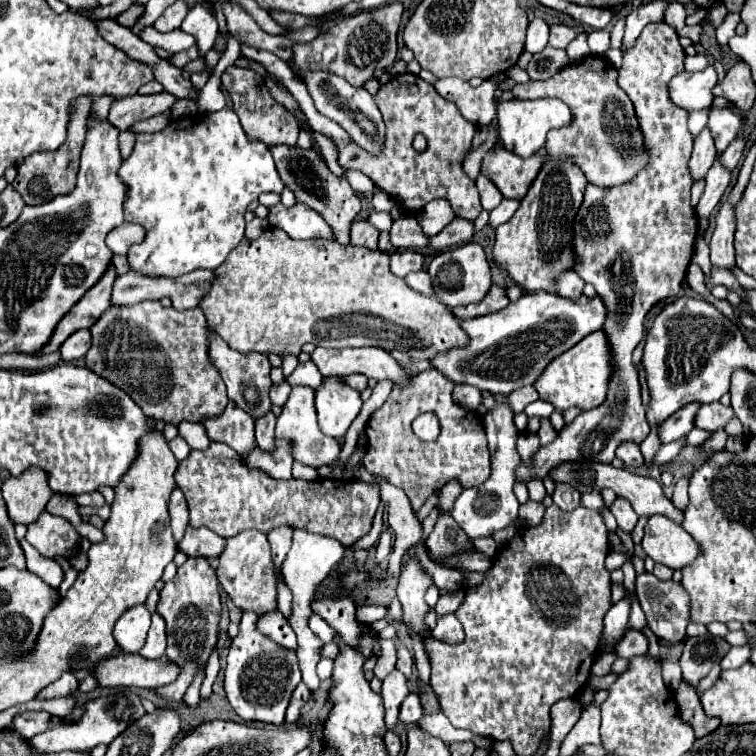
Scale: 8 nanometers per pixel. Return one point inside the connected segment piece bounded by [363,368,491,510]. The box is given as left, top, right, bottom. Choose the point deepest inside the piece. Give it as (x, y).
(419, 468)

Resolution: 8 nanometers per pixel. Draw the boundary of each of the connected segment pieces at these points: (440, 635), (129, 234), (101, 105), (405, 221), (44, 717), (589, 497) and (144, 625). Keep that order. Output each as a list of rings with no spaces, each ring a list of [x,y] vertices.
[[[446,614],[438,616],[437,626],[431,630],[431,636],[453,644],[453,642],[461,642],[461,638],[465,638],[465,632],[461,628],[461,622],[455,618],[454,614]]]
[[[123,222],[121,226],[113,228],[107,234],[107,246],[115,252],[115,254],[127,254],[131,244],[141,242],[141,238],[145,238],[145,230],[139,224],[131,224],[131,222]]]
[[[109,96],[97,98],[97,100],[93,102],[93,106],[91,106],[91,118],[95,118],[95,120],[105,120],[111,102],[113,102],[113,98],[109,98]]]
[[[401,216],[393,222],[393,226],[389,230],[389,240],[391,240],[393,248],[397,248],[397,250],[401,250],[401,248],[419,250],[419,248],[425,248],[429,242],[429,238],[421,232],[417,220],[407,218],[407,216]]]
[[[23,712],[13,720],[13,728],[29,740],[41,732],[47,732],[51,718],[53,716],[49,712]]]
[[[587,492],[587,494],[583,494],[581,504],[583,504],[585,508],[593,508],[593,510],[603,510],[603,508],[607,508],[599,492]]]
[[[141,604],[137,608],[129,608],[117,620],[113,636],[123,652],[139,652],[145,644],[147,630],[151,626],[151,612]]]

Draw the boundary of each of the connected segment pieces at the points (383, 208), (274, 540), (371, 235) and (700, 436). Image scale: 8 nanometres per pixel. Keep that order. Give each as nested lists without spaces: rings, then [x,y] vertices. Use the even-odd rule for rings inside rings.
[[[375,192],[371,202],[373,202],[373,208],[379,210],[379,212],[389,212],[395,206],[395,202],[391,198],[387,198],[383,192]]]
[[[279,526],[279,528],[273,528],[273,530],[267,534],[277,570],[279,570],[281,562],[285,560],[287,552],[289,552],[289,548],[291,548],[291,536],[293,536],[293,528],[289,528],[289,526]]]
[[[359,220],[353,222],[351,226],[351,244],[355,246],[367,246],[367,248],[377,248],[377,238],[379,238],[379,230],[375,226],[371,226],[367,220]]]
[[[693,428],[687,436],[685,436],[685,446],[697,446],[697,444],[703,444],[711,434],[705,432],[705,430],[699,430],[699,428]]]

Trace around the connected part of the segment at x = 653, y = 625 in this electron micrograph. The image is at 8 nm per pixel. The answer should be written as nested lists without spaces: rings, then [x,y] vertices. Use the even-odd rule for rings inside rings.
[[[643,572],[637,576],[635,582],[636,596],[647,616],[647,624],[649,628],[659,636],[665,638],[669,642],[679,642],[681,638],[687,636],[687,624],[689,624],[689,594],[685,592],[681,582],[673,582],[673,580],[659,580],[649,574]]]

